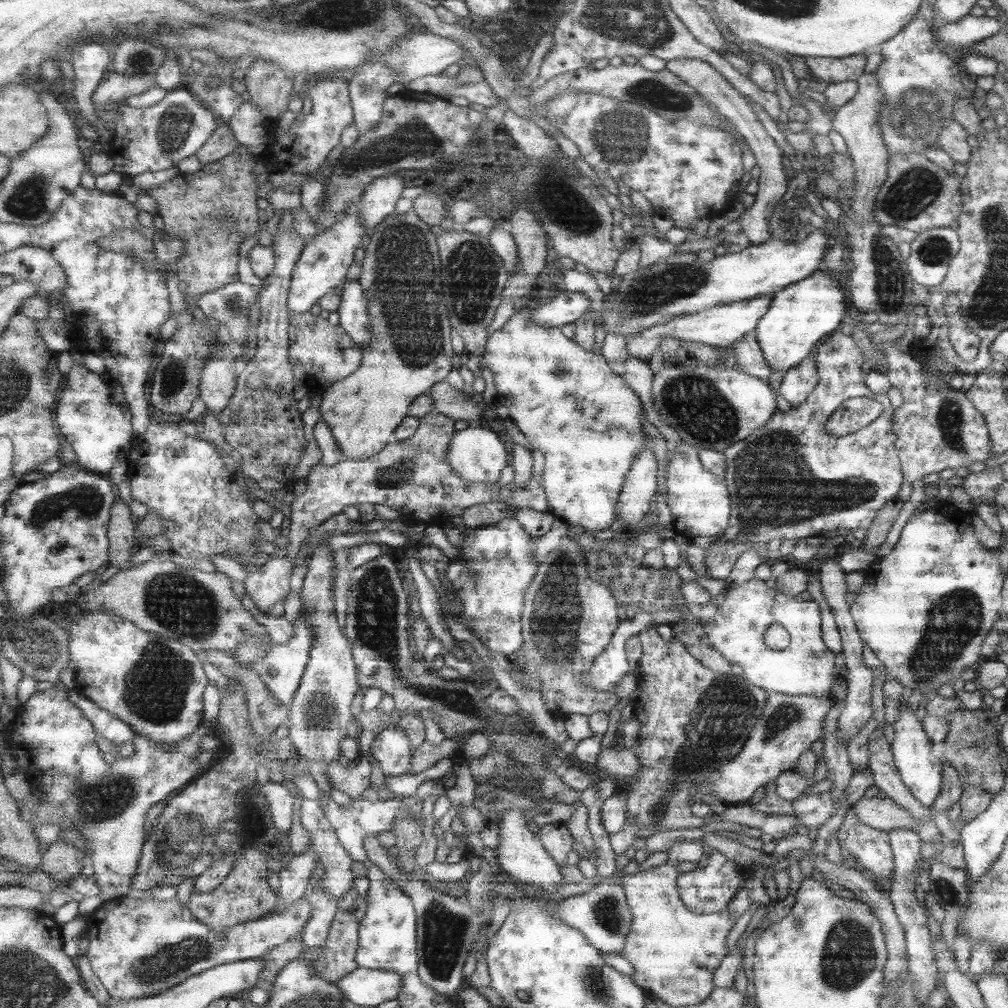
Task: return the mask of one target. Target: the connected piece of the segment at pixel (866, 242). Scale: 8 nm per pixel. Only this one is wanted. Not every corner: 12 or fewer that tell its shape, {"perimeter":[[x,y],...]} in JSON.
{"perimeter":[[875,74],[833,110],[854,167],[850,300],[895,327],[913,284],[897,244],[873,217],[888,176]]}

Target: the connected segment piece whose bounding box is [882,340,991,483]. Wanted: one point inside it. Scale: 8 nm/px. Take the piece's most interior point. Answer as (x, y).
(936, 427)

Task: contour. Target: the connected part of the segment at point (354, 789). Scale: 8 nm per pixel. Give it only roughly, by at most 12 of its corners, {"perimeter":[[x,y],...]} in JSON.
{"perimeter":[[372,758],[346,768],[332,763],[328,778],[352,799],[372,787]]}

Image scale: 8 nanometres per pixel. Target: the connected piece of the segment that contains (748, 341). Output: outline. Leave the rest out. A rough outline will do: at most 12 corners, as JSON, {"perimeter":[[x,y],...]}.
{"perimeter":[[754,331],[732,344],[732,364],[762,380],[772,374]]}

